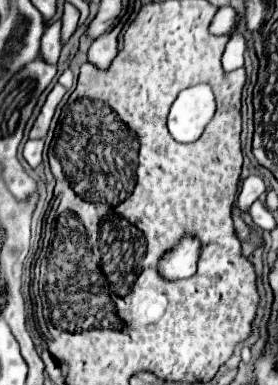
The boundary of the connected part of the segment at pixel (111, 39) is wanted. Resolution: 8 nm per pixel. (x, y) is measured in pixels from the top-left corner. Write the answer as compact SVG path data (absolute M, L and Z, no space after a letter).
M116 25L110 33L98 37L86 53L88 63L92 63L96 69L108 69L112 59L118 53L118 35L120 35L120 31L122 31L122 25Z

